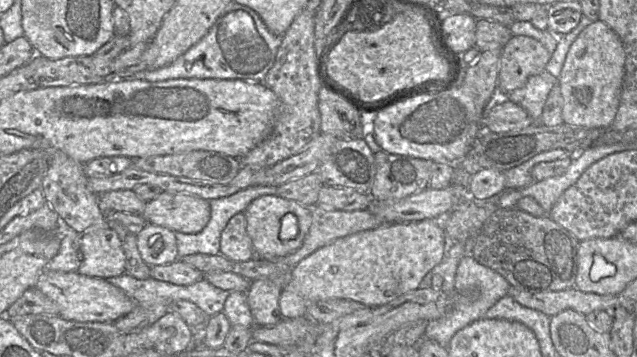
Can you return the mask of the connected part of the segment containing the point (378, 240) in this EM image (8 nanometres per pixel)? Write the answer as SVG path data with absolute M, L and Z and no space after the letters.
M499 193L486 201L467 200L441 219L382 224L317 249L292 267L291 280L279 297L282 319L306 316L308 305L317 300L346 299L379 307L419 289L423 277L441 262L446 236L454 242L470 237L476 241L484 222L498 209L498 198Z

